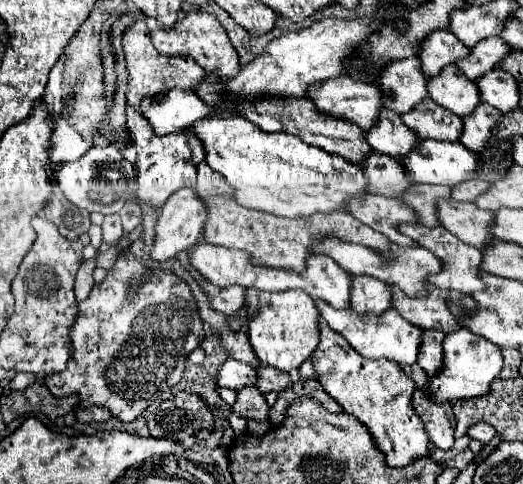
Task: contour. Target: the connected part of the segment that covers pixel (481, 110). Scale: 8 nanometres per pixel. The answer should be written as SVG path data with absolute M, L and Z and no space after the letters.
M485 102L477 104L473 114L463 116L463 130L459 142L467 150L483 150L487 146L487 140L491 138L491 128L497 124L497 120L501 120L501 116L503 112L499 112L497 108L487 106Z

